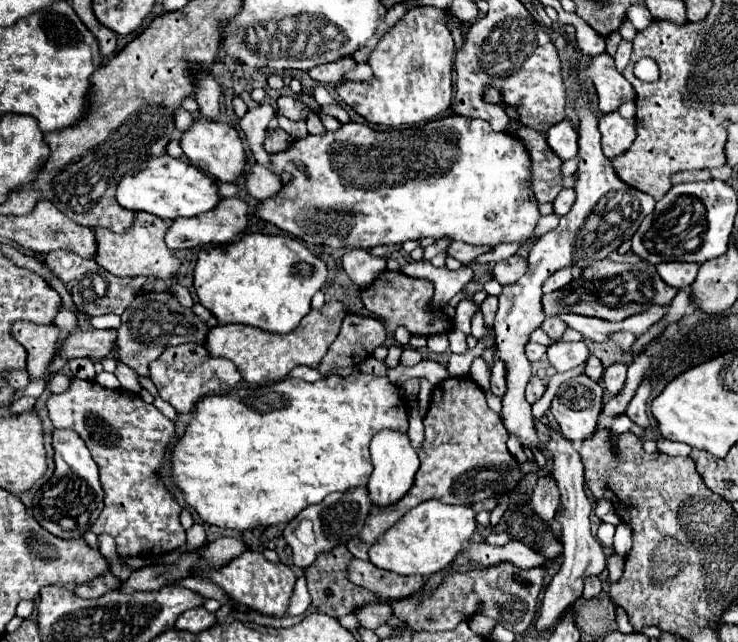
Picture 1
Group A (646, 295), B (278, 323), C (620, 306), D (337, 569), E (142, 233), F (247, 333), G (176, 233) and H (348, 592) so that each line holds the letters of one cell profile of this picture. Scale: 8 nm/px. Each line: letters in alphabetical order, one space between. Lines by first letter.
A C
B
D H
E
F
G

